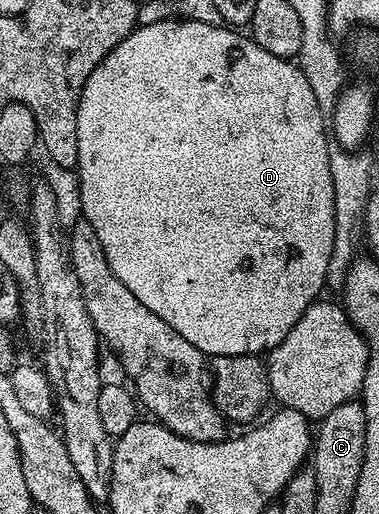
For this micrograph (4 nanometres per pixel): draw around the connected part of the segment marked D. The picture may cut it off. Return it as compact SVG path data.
M171 19L160 23L152 23L151 25L138 25L103 59L96 67L96 71L92 71L92 75L88 75L88 79L84 83L84 91L80 95L78 118L76 119L76 139L78 140L78 167L76 172L78 174L78 186L80 187L82 217L88 223L92 223L92 228L95 229L96 235L100 239L100 247L104 247L108 267L112 267L116 279L120 279L120 283L124 283L124 287L128 287L128 291L132 291L132 295L136 295L136 299L140 299L140 303L144 303L144 307L148 307L148 311L152 311L152 315L160 315L160 319L164 319L164 323L168 323L168 327L172 327L172 331L176 331L176 335L184 335L184 339L188 339L188 343L192 343L192 347L196 347L210 359L235 357L245 353L262 355L274 349L285 339L288 333L292 331L292 327L304 315L305 309L323 296L322 288L327 288L326 276L328 275L329 260L332 259L334 228L336 227L333 181L329 170L332 141L328 136L327 118L326 121L322 118L325 117L324 110L320 107L320 103L316 103L316 98L312 95L312 88L308 85L308 79L305 78L293 60L272 55L272 51L264 51L264 47L257 45L249 36L241 37L238 33L241 32L222 25L209 25L208 23L196 23L195 21L181 19Z

